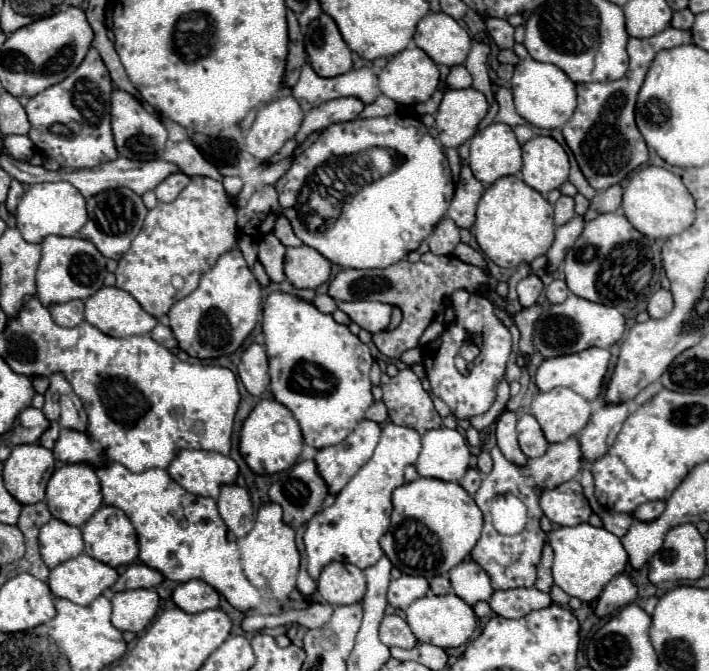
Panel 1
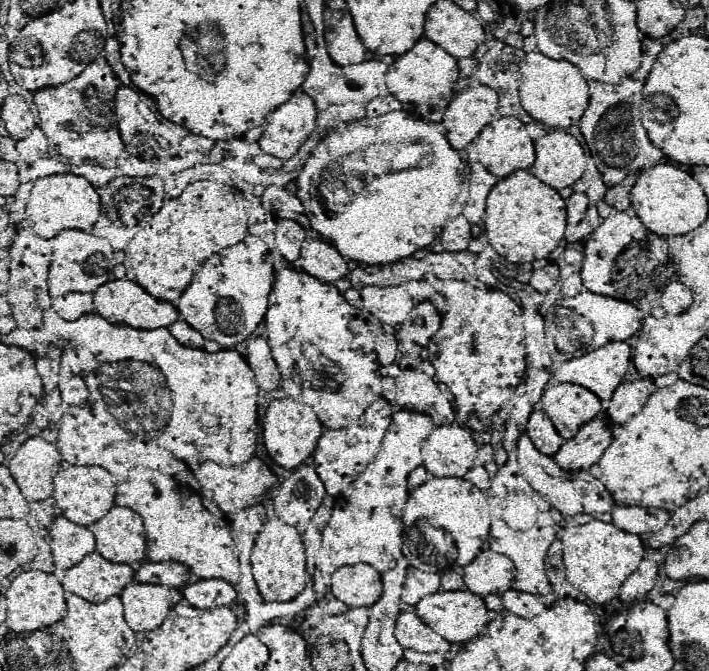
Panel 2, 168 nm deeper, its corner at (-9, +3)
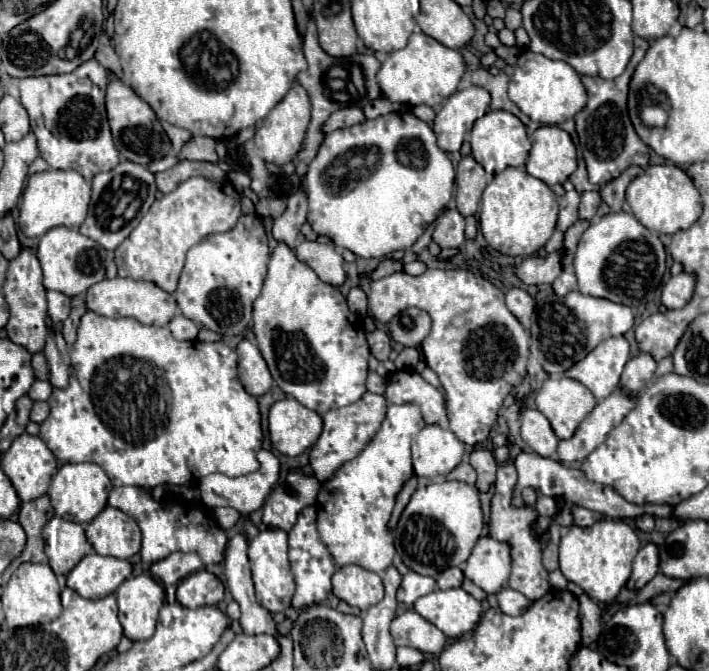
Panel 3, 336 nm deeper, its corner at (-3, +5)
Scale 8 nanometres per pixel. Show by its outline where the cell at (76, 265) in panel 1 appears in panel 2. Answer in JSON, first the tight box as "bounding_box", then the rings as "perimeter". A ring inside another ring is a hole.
{"bounding_box":[47,229,115,297],"perimeter":[[[63,229],[59,235],[47,241],[51,253],[51,267],[49,267],[49,293],[51,297],[63,293],[93,293],[99,285],[113,279],[115,259],[113,251],[107,241],[93,237],[83,229]]]}

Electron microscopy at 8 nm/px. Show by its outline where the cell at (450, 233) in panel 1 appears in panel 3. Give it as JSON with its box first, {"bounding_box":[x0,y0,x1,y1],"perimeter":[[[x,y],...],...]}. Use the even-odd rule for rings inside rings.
{"bounding_box":[433,209,465,249],"perimeter":[[[449,209],[437,219],[433,241],[441,249],[459,247],[465,241],[465,219],[457,209]]]}

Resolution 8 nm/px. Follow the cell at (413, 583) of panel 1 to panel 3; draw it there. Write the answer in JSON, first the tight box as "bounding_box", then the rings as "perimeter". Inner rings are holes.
{"bounding_box":[397,571,437,607],"perimeter":[[[409,571],[403,577],[403,581],[401,581],[401,587],[397,591],[397,601],[401,601],[401,603],[405,603],[405,605],[411,607],[419,597],[431,593],[435,587],[437,587],[435,579],[419,575],[415,571]]]}

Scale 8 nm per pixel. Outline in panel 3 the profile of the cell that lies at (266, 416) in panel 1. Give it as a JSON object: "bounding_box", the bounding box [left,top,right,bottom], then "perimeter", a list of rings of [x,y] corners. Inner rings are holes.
{"bounding_box":[269,397,321,457],"perimeter":[[[293,397],[275,401],[269,409],[269,439],[279,453],[289,457],[309,449],[317,441],[321,425],[321,417]]]}

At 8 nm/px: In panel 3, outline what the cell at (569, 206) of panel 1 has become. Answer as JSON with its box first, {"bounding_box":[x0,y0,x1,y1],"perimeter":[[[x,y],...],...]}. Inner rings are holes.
{"bounding_box":[557,189,581,231],"perimeter":[[[573,189],[567,191],[563,197],[559,197],[559,219],[557,219],[557,229],[567,231],[579,217],[577,217],[577,207],[579,207],[581,195]]]}

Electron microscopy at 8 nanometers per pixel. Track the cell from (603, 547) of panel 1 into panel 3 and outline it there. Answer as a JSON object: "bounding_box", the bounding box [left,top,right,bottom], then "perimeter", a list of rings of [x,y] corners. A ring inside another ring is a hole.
{"bounding_box":[559,519,641,603],"perimeter":[[[603,519],[591,527],[571,525],[569,531],[561,537],[559,545],[561,573],[567,581],[577,583],[591,599],[605,603],[615,599],[621,587],[627,583],[631,575],[631,563],[639,547],[641,543],[633,527],[619,519]]]}

